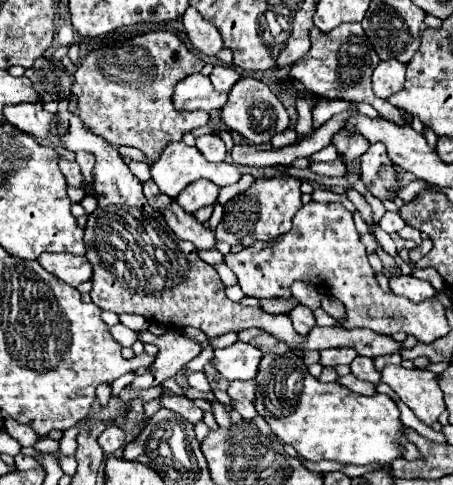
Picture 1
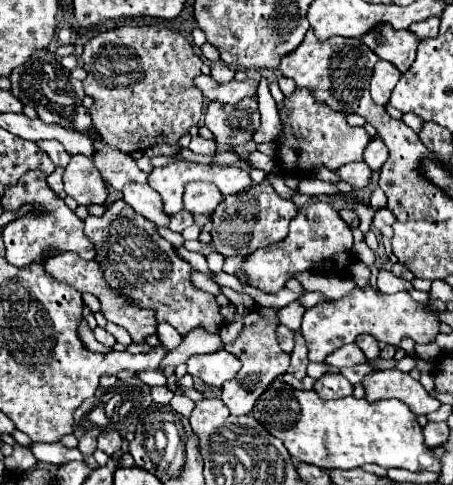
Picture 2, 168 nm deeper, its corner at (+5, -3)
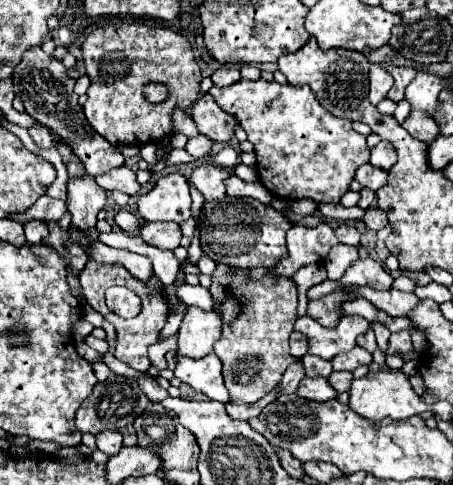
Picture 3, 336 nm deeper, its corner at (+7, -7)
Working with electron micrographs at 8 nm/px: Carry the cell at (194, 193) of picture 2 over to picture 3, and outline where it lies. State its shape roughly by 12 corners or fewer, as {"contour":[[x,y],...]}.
{"contour":[[203,163],[189,181],[205,201],[225,199],[225,179],[231,171]]}

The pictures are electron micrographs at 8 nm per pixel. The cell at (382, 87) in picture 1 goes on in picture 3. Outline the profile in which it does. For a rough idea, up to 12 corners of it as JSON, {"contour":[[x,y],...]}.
{"contour":[[371,65],[369,101],[377,105],[393,87],[393,77]]}

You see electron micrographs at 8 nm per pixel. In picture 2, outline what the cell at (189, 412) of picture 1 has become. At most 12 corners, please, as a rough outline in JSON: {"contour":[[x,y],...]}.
{"contour":[[151,387],[151,397],[159,405],[169,405],[173,391]]}

